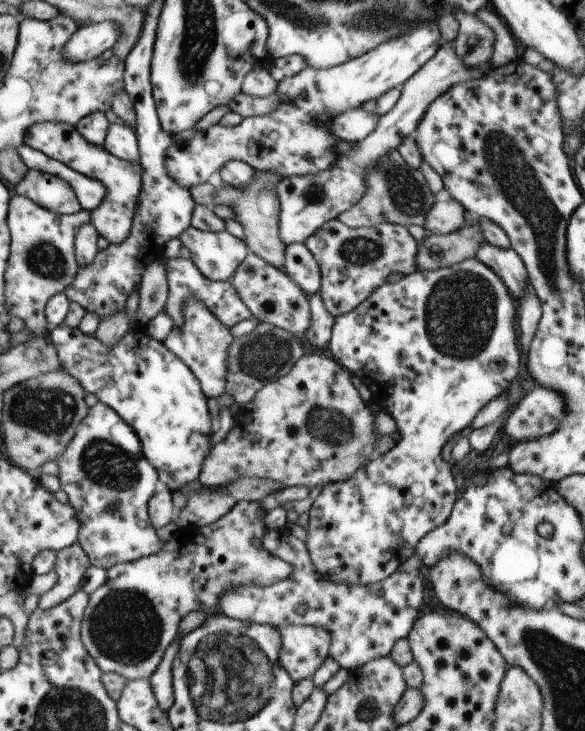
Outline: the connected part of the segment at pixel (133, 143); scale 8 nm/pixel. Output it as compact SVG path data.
M124 123L109 124L103 148L110 152L112 156L126 160L126 162L140 161L135 130Z

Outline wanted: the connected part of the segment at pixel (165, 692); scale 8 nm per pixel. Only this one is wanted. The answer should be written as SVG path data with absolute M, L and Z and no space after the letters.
M178 635L178 638L168 646L160 664L149 678L152 692L154 692L154 698L158 700L158 706L166 713L175 701L172 684L172 662L174 662L178 650L180 650L180 639L181 636Z

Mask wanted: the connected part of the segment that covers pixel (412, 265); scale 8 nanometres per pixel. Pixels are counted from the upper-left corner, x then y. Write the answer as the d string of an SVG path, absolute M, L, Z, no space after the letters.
M338 219L325 222L312 236L304 242L306 248L312 252L318 268L321 272L320 298L324 302L326 310L333 316L340 316L352 312L360 306L372 292L386 283L386 278L394 272L404 275L417 271L416 254L418 254L418 243L410 235L407 227L396 223L382 223L373 227L350 228Z

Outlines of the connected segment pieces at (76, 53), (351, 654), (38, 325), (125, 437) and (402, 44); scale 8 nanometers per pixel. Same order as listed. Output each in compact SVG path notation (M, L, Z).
M114 22L78 26L64 46L64 58L72 64L94 60L108 48L119 44L118 38L120 38L120 26Z
M288 527L270 529L262 538L262 546L272 556L288 562L294 568L292 576L286 580L270 584L270 586L262 586L262 588L255 584L246 584L246 586L238 586L236 590L224 592L218 600L218 608L224 615L236 620L270 625L276 628L291 626L292 624L324 628L332 636L328 655L338 662L341 669L348 671L360 668L371 660L386 658L391 654L396 642L401 638L406 638L418 620L424 594L424 582L418 575L414 576L406 572L396 571L392 576L370 584L370 586L334 584L316 572L316 568L308 556L306 543L292 535Z
M16 195L8 207L8 228L11 230L11 255L8 257L8 314L20 318L34 337L47 334L48 324L45 306L52 296L65 292L76 279L79 270L78 251L75 236L82 224L90 222L91 211L82 210L76 214L60 214L40 204L34 204L28 196Z
M98 401L88 409L88 414L84 417L84 428L80 428L80 432L75 432L75 435L76 440L71 440L72 448L63 452L64 460L55 462L59 468L61 490L67 494L70 506L79 515L81 528L78 541L91 564L109 569L116 564L126 564L160 552L164 542L158 538L148 514L148 502L154 496L160 480L156 469L144 456L140 439L132 426L126 424L116 414L116 410Z
M430 20L344 64L327 69L308 66L278 83L282 104L274 112L243 118L232 127L218 124L207 130L192 128L172 135L172 144L166 150L166 170L178 186L188 189L208 182L214 172L230 161L246 162L260 172L272 172L282 178L320 174L339 159L334 146L342 142L342 138L336 138L328 129L332 116L361 108L368 100L401 87L438 52L441 43L438 21Z

